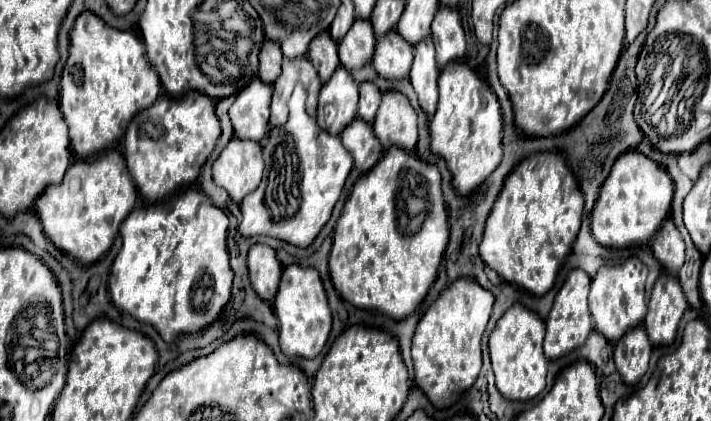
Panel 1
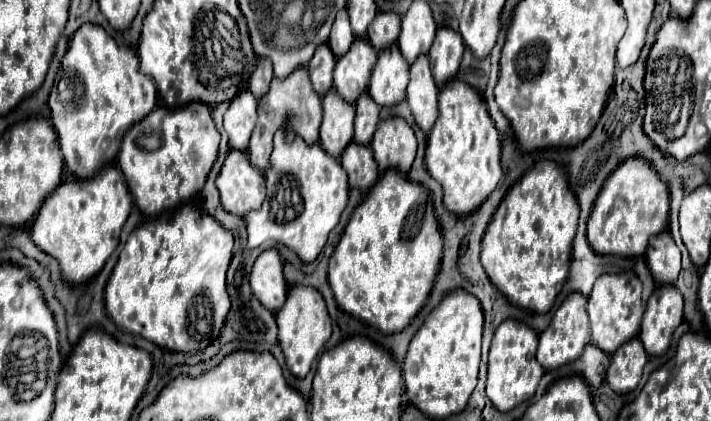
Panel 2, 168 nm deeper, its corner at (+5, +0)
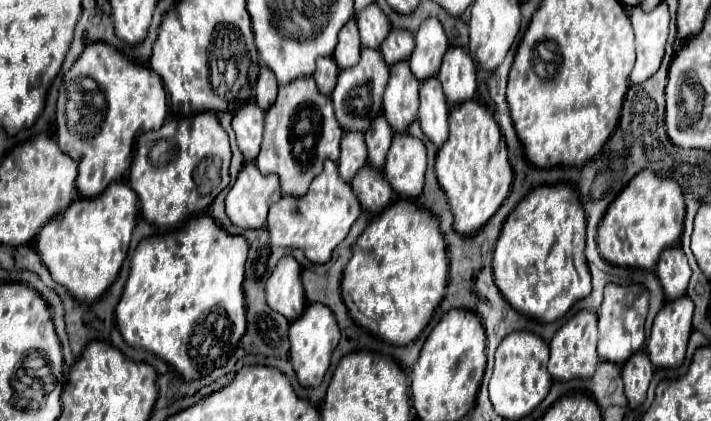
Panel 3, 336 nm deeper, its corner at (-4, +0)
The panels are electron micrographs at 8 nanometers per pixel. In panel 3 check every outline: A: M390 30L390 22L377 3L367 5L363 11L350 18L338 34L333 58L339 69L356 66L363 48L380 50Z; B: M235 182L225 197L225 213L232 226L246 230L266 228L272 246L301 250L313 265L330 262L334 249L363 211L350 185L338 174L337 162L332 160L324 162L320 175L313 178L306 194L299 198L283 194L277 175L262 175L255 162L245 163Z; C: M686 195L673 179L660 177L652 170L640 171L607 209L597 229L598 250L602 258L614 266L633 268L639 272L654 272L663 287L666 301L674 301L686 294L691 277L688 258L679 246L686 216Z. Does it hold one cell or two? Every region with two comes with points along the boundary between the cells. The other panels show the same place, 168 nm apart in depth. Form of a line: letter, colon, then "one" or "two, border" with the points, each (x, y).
A: two, border (355, 17), (359, 42), (362, 48)
B: two, border (283, 194), (269, 208), (265, 227)
C: two, border (678, 246), (669, 246), (659, 255), (654, 271)

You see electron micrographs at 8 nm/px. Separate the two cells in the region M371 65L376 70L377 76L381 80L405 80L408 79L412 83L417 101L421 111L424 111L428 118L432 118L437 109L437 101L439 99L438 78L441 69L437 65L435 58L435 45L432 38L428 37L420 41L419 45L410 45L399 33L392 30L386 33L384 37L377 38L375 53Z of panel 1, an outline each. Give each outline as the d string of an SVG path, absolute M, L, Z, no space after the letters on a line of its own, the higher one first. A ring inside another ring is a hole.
M392 30L377 38L371 65L381 80L405 80L409 78L414 59L414 46Z
M432 38L423 39L419 45L414 46L414 59L408 80L412 83L421 111L430 119L437 109L440 72Z

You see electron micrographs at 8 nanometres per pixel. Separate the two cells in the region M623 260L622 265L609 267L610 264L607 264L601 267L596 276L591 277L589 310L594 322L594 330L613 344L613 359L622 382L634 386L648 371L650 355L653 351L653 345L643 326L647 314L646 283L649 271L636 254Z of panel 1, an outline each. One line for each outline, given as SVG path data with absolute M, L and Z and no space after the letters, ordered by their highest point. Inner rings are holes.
M634 254L624 258L622 265L601 267L596 276L591 277L589 294L589 310L594 322L594 330L604 335L610 344L615 344L629 329L635 329L643 324L647 314L648 292L646 291L647 275L646 265Z
M643 324L629 329L620 341L613 344L613 359L622 382L634 386L641 381L649 369L652 351L653 345Z

